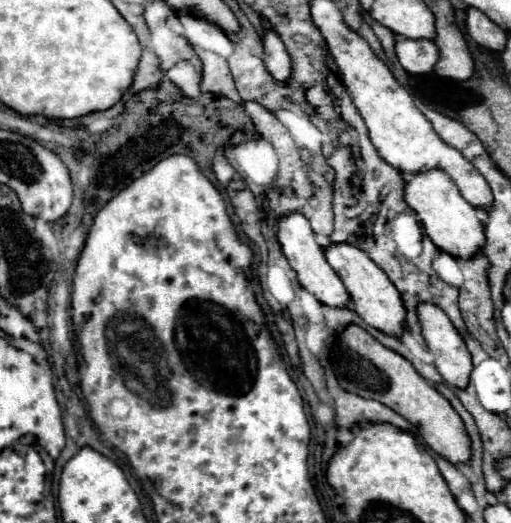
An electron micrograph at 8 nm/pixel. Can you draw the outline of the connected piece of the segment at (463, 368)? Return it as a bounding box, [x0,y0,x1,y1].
[417,302,473,388]

